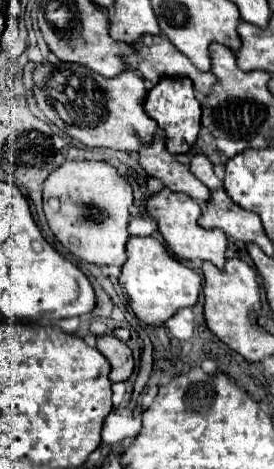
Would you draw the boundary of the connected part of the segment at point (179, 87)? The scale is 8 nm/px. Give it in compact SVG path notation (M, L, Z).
M161 79L151 91L147 91L145 111L167 133L167 149L173 155L189 153L197 143L197 135L201 129L201 105L195 99L195 89L189 79Z

